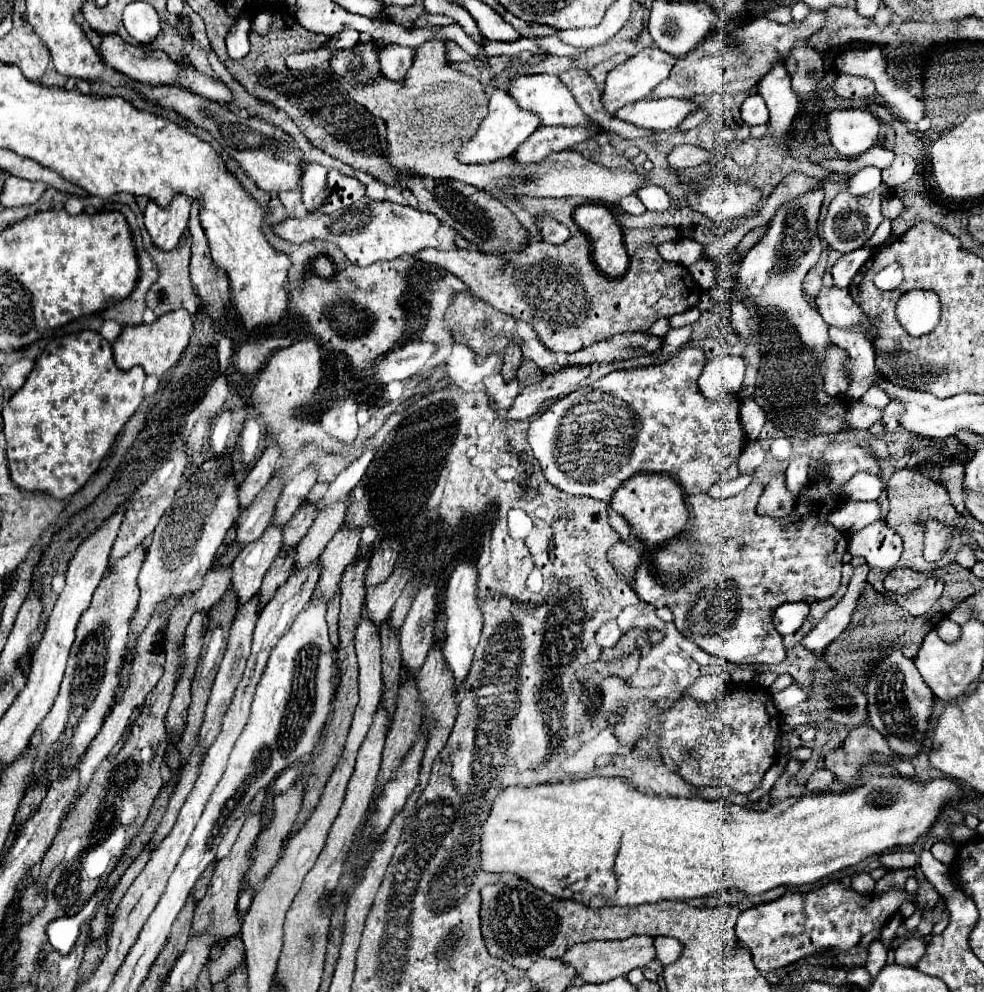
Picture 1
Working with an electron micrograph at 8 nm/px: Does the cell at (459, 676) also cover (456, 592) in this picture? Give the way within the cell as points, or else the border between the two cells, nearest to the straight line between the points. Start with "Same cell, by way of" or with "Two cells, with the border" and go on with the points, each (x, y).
Same cell, by way of (461, 634)

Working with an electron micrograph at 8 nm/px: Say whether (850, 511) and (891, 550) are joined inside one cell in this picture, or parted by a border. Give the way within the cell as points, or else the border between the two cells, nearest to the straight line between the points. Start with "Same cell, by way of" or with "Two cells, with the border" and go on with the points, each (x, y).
Two cells, with the border (850, 535), (857, 533), (859, 530), (862, 530), (863, 528), (865, 528), (865, 526), (869, 526), (869, 524), (872, 524), (873, 522), (882, 520)

